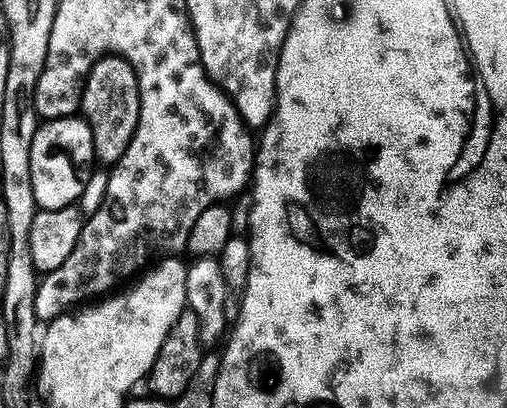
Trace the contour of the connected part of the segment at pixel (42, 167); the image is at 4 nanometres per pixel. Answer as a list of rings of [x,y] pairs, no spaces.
[[[74,114],[38,123],[35,138],[31,138],[31,190],[38,209],[59,210],[72,208],[78,203],[88,178],[95,171],[91,126],[80,115]]]

